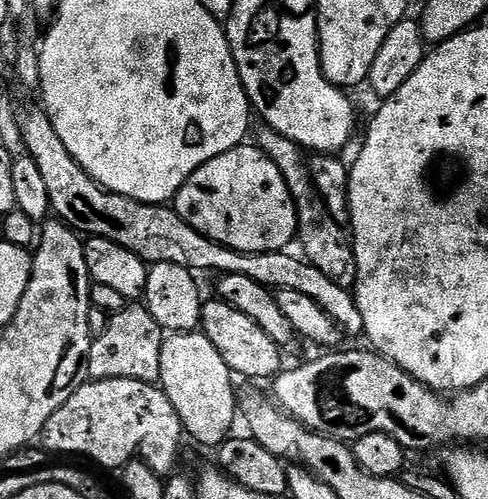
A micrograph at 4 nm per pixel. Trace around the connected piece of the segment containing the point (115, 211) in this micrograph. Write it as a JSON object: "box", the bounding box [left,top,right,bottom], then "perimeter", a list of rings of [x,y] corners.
{"box":[16,109,363,336],"perimeter":[[[20,109],[17,110],[16,117],[18,127],[21,129],[22,139],[25,141],[27,155],[34,161],[34,165],[38,165],[38,170],[42,172],[42,178],[44,184],[46,184],[46,190],[50,192],[52,215],[59,222],[72,228],[73,231],[84,237],[114,241],[114,245],[122,245],[122,249],[130,249],[130,253],[134,253],[149,265],[153,263],[173,263],[174,265],[182,265],[193,273],[216,271],[217,276],[239,273],[242,277],[250,277],[253,281],[258,281],[258,285],[269,288],[276,293],[281,291],[302,293],[305,297],[310,297],[310,301],[314,301],[314,305],[318,305],[318,309],[326,312],[337,323],[345,336],[363,336],[362,313],[358,313],[355,294],[351,290],[336,284],[330,277],[326,277],[311,263],[300,257],[295,259],[294,256],[288,255],[287,250],[263,251],[262,253],[235,251],[226,245],[214,242],[213,239],[206,238],[202,233],[198,233],[198,229],[194,229],[186,221],[182,221],[182,217],[171,206],[162,203],[134,201],[130,197],[122,197],[113,191],[106,191],[102,184],[94,181],[94,177],[90,177],[90,173],[86,173],[86,169],[82,169],[82,165],[78,165],[78,161],[74,161],[74,157],[70,157],[70,152],[66,149],[66,145],[62,145],[62,140],[59,139],[54,125],[50,125],[50,117],[46,112],[42,109],[36,109],[36,111]]]}

